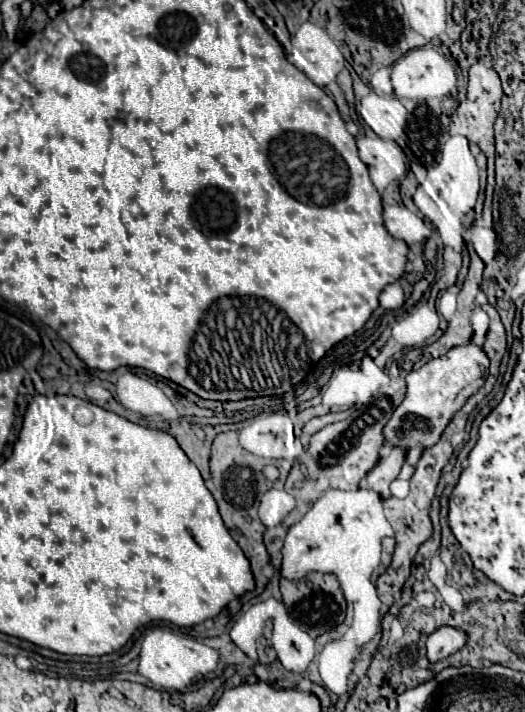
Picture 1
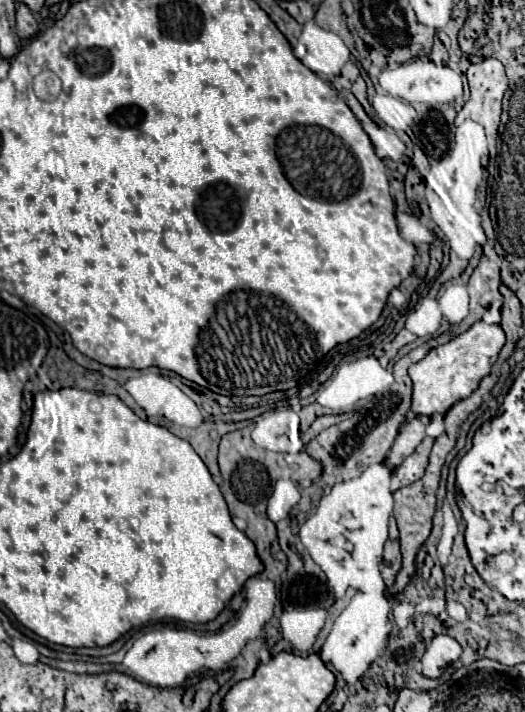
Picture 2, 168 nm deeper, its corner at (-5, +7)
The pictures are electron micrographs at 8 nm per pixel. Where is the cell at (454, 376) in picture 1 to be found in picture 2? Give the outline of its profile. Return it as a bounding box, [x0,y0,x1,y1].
[410,321,506,415]

